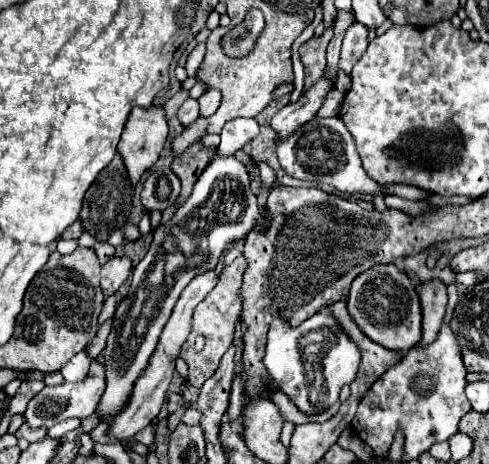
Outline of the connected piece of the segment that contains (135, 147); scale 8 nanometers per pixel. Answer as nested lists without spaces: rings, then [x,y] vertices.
[[[163,106],[131,110],[117,150],[123,156],[133,186],[139,182],[143,172],[157,162],[167,140],[167,132]]]

